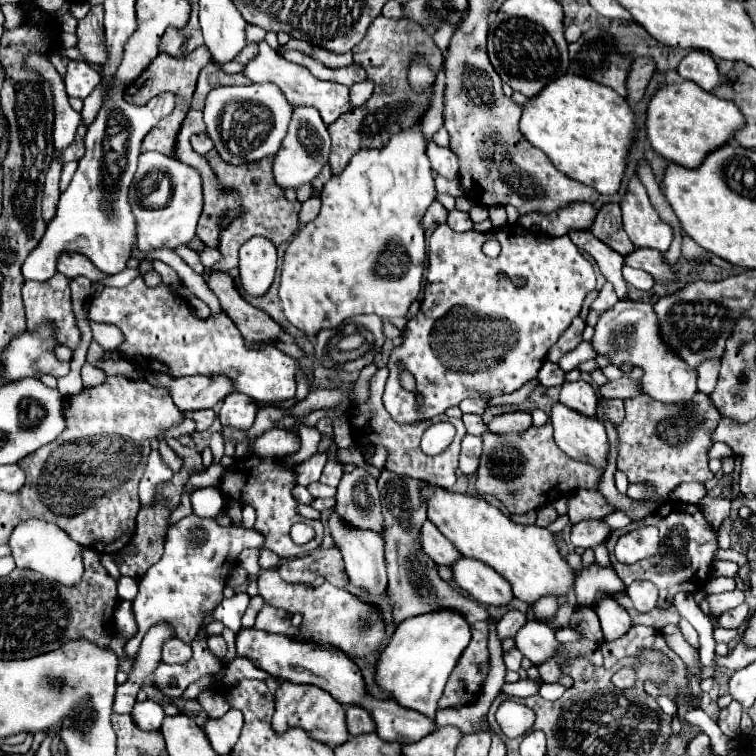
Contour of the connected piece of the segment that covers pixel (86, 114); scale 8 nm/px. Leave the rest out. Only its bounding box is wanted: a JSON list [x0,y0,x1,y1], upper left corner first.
[82,89,102,125]

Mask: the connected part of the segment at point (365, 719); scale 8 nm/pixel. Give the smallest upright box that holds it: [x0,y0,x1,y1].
[346,707,376,735]

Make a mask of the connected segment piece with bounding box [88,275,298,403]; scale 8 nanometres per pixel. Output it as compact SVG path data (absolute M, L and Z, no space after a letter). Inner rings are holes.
M138 275L122 289L104 287L102 293L88 303L88 319L94 323L116 325L124 333L124 343L110 351L114 361L136 359L142 369L154 369L170 377L224 375L232 381L234 391L260 403L280 403L296 393L294 375L298 363L292 357L276 349L272 343L256 343L254 347L248 347L240 329L224 311L206 319L192 315L186 299L180 295L176 297L166 283L148 287Z

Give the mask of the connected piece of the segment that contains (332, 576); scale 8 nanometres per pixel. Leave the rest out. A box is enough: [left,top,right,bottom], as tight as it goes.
[278,549,346,587]

